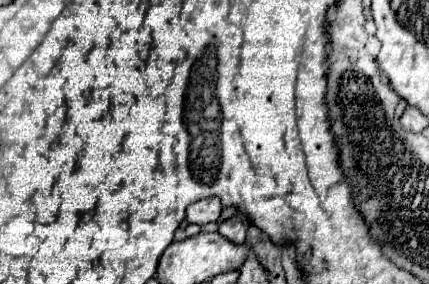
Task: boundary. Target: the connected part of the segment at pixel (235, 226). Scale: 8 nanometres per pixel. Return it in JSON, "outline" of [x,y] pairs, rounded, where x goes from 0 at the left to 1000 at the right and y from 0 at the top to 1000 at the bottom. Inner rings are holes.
{"outline":[[[555,757],[527,771],[527,778],[508,799],[508,820],[513,820],[517,835],[527,835],[531,849],[550,856],[550,863],[569,856],[569,842],[573,842],[573,792],[569,792],[569,771],[555,764]]]}

